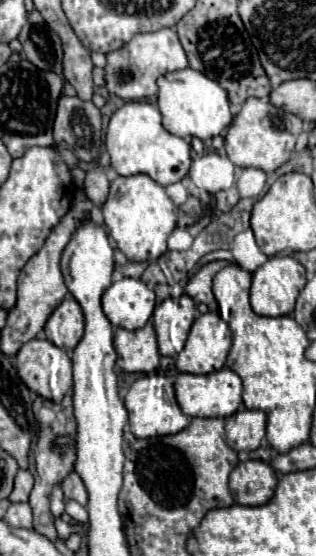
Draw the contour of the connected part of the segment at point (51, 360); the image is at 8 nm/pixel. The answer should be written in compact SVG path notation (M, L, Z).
M34 338L18 350L16 370L18 370L18 376L22 378L22 382L32 392L36 392L38 396L56 403L62 402L65 394L73 385L71 354L62 350L62 348L58 348L58 346L54 346L50 340L44 340L44 338Z

